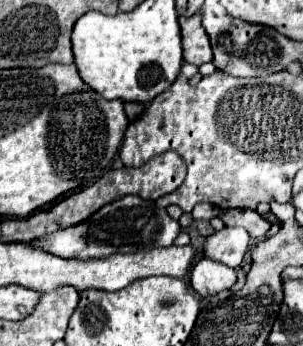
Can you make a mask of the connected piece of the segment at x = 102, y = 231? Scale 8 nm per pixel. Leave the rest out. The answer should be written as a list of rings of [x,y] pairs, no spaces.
[[[126,195],[118,201],[104,205],[84,223],[66,227],[62,231],[56,231],[54,235],[50,233],[46,237],[34,239],[28,245],[32,249],[42,249],[62,259],[98,259],[98,257],[108,257],[112,253],[134,253],[138,249],[168,247],[174,243],[180,231],[182,231],[180,223],[172,219],[166,213],[166,209],[158,207],[154,201],[140,199],[138,195]]]

